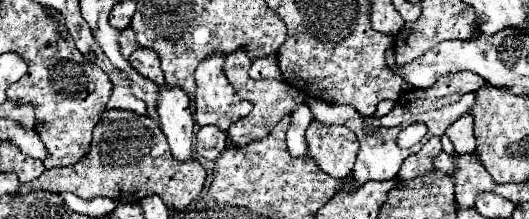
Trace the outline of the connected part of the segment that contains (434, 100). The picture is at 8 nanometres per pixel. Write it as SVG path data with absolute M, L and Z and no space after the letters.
M459 71L459 73L443 75L429 89L405 91L397 99L393 111L389 115L381 117L381 125L383 127L395 127L401 123L401 115L405 115L405 113L415 115L415 113L425 113L431 109L439 109L443 105L457 103L465 93L475 93L485 85L487 83L471 71Z

